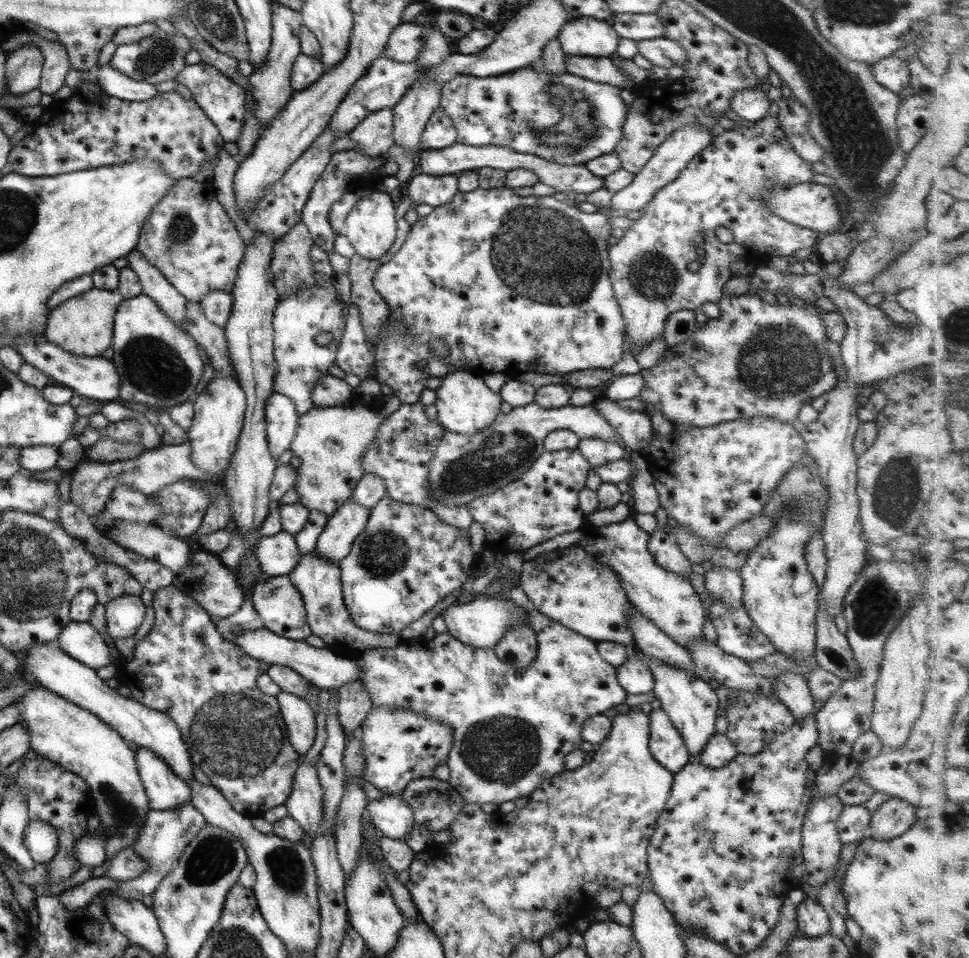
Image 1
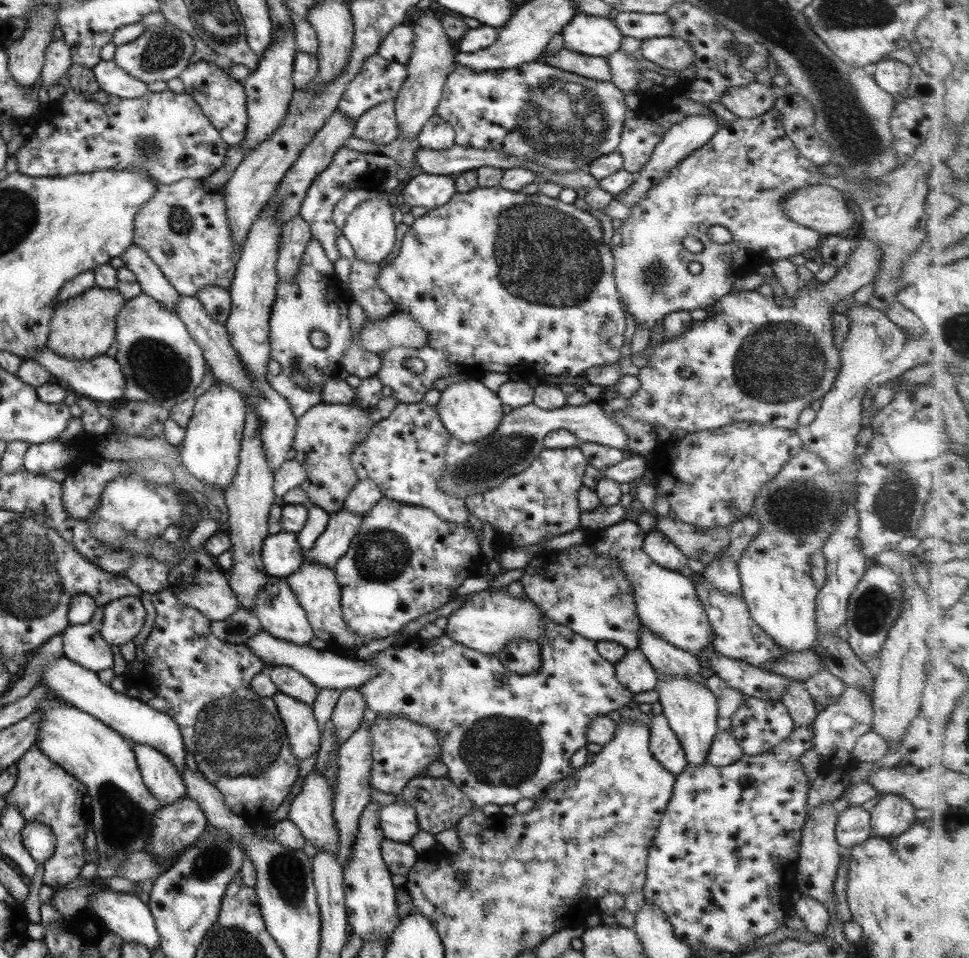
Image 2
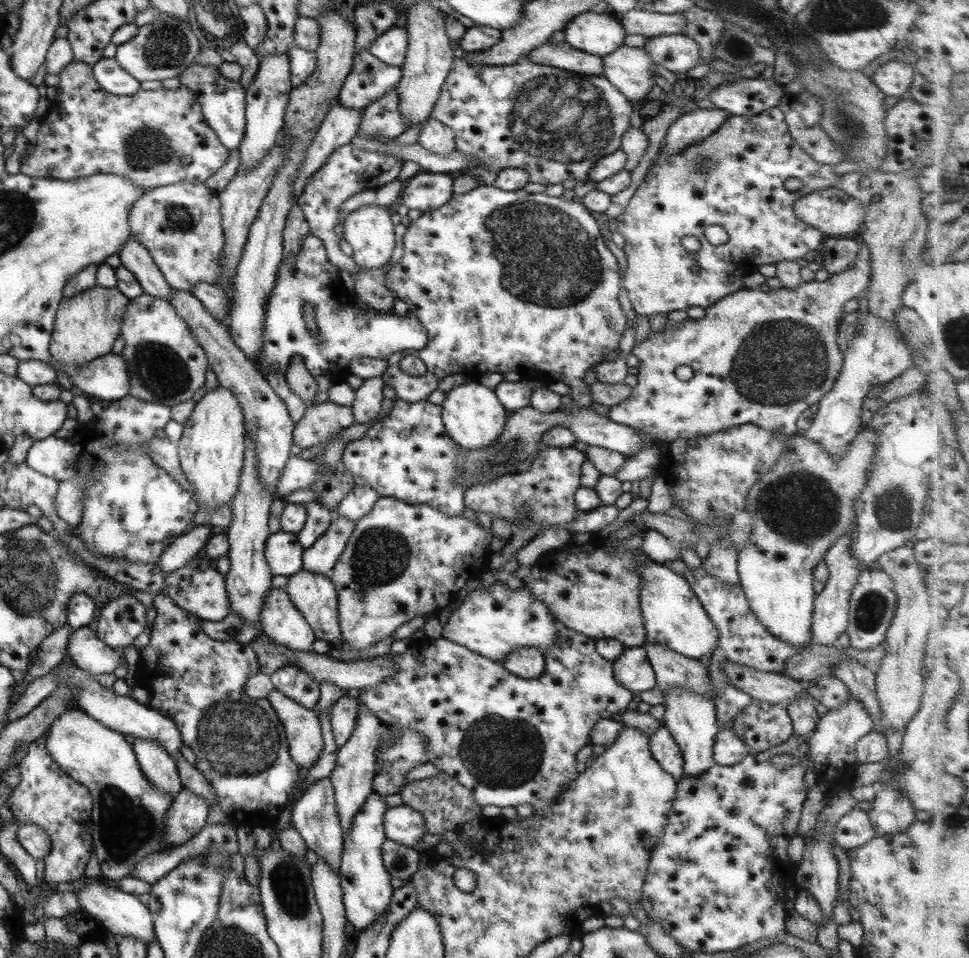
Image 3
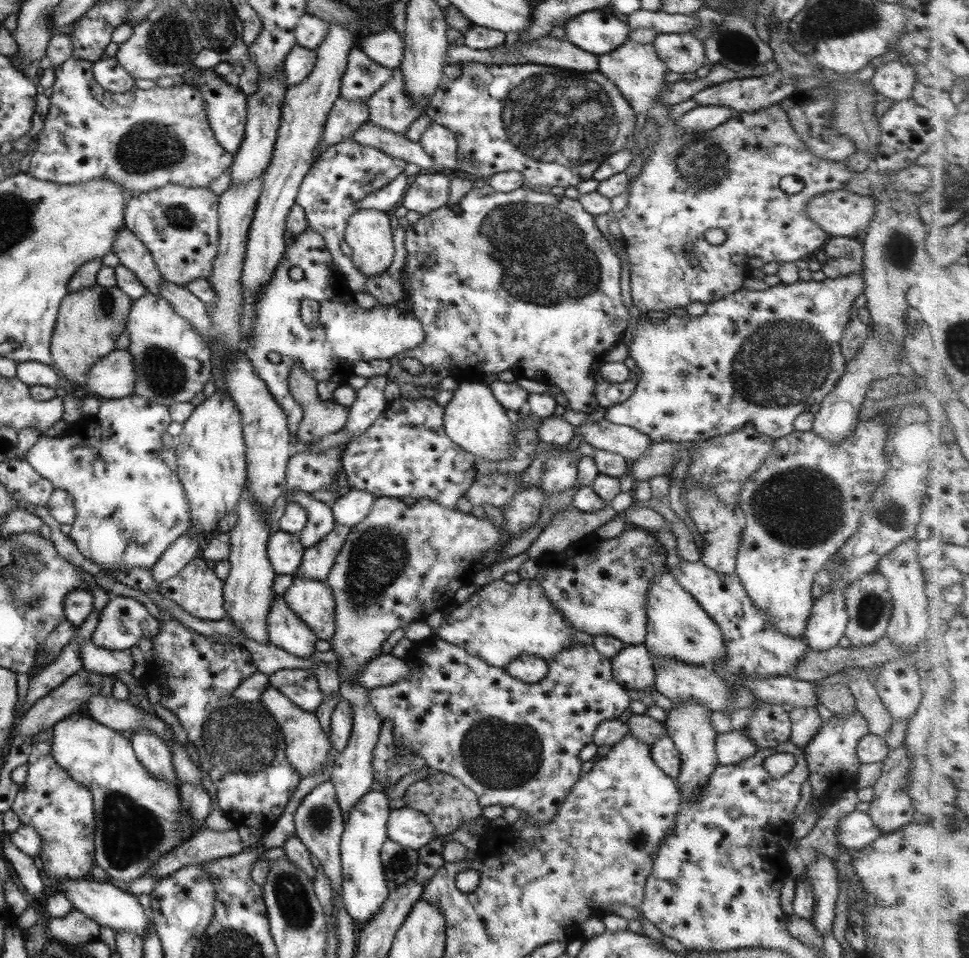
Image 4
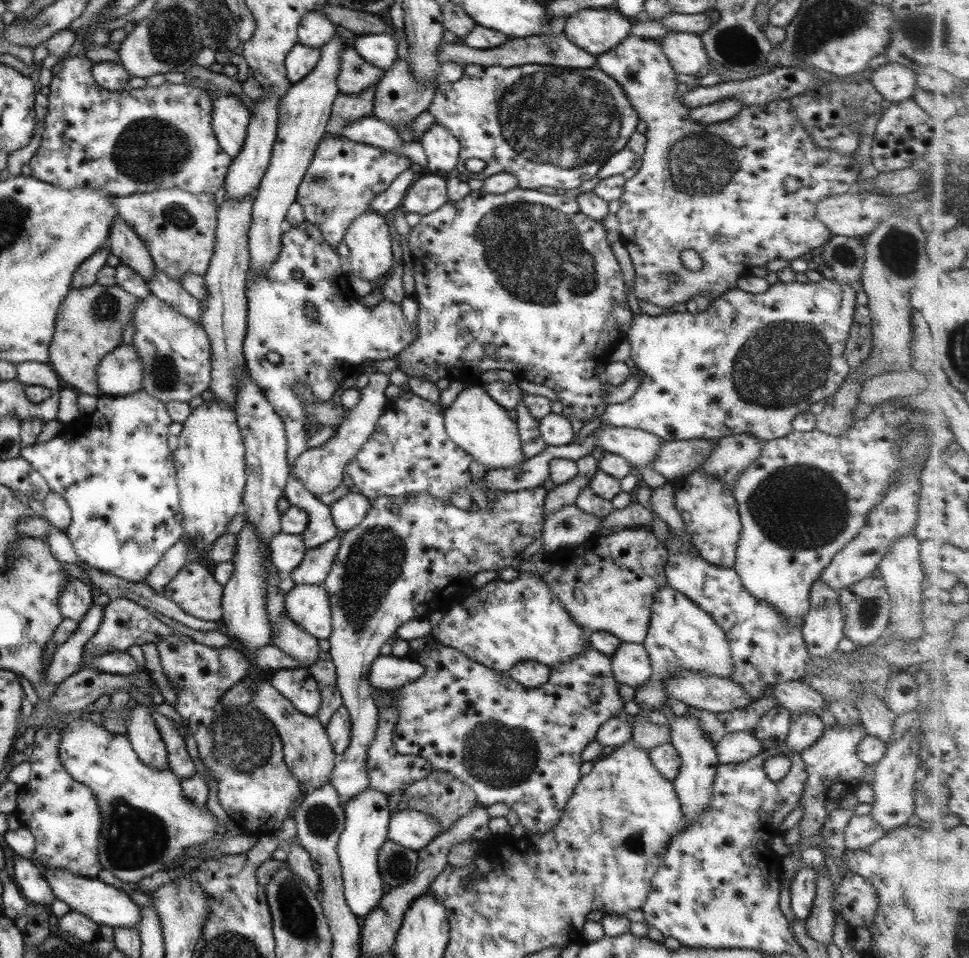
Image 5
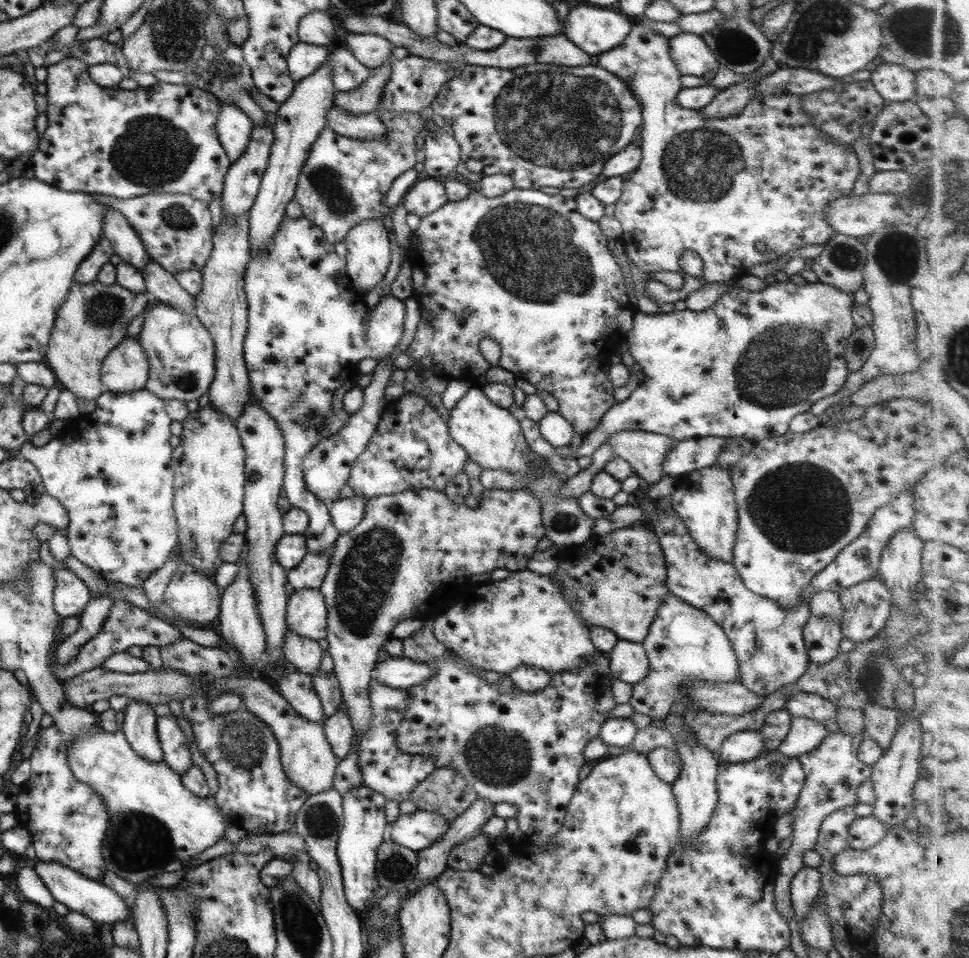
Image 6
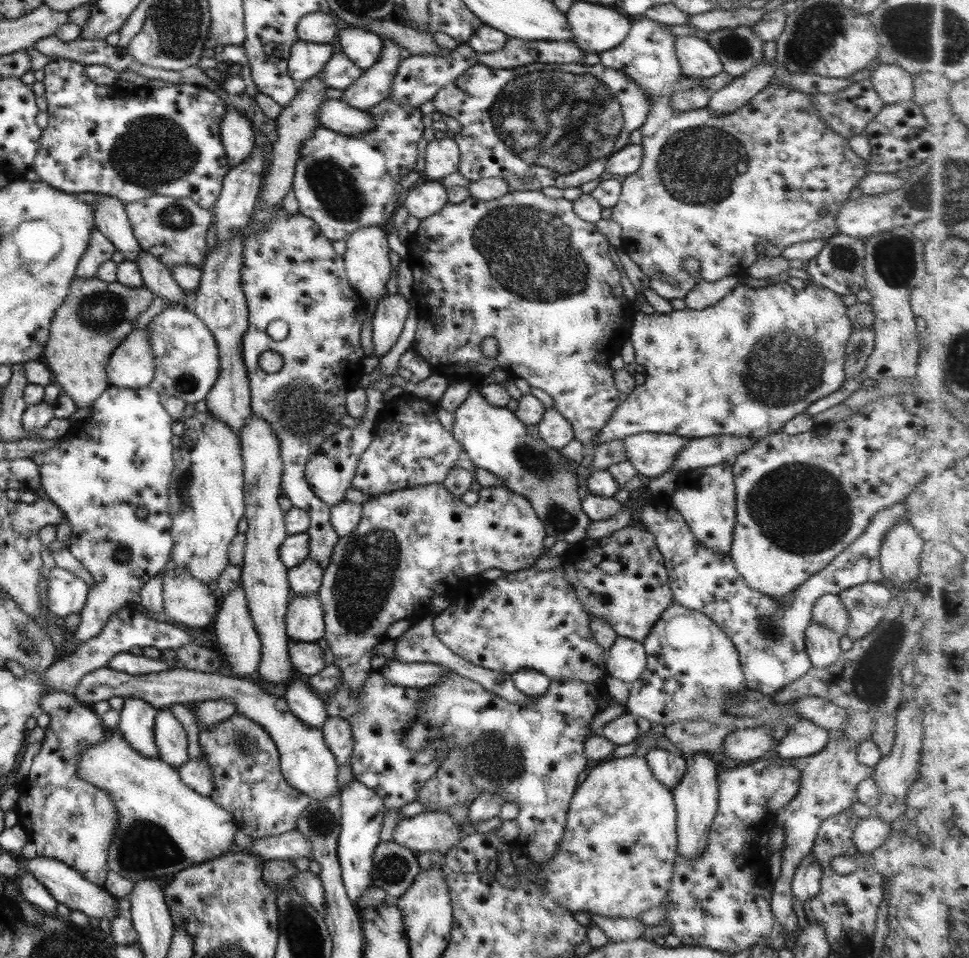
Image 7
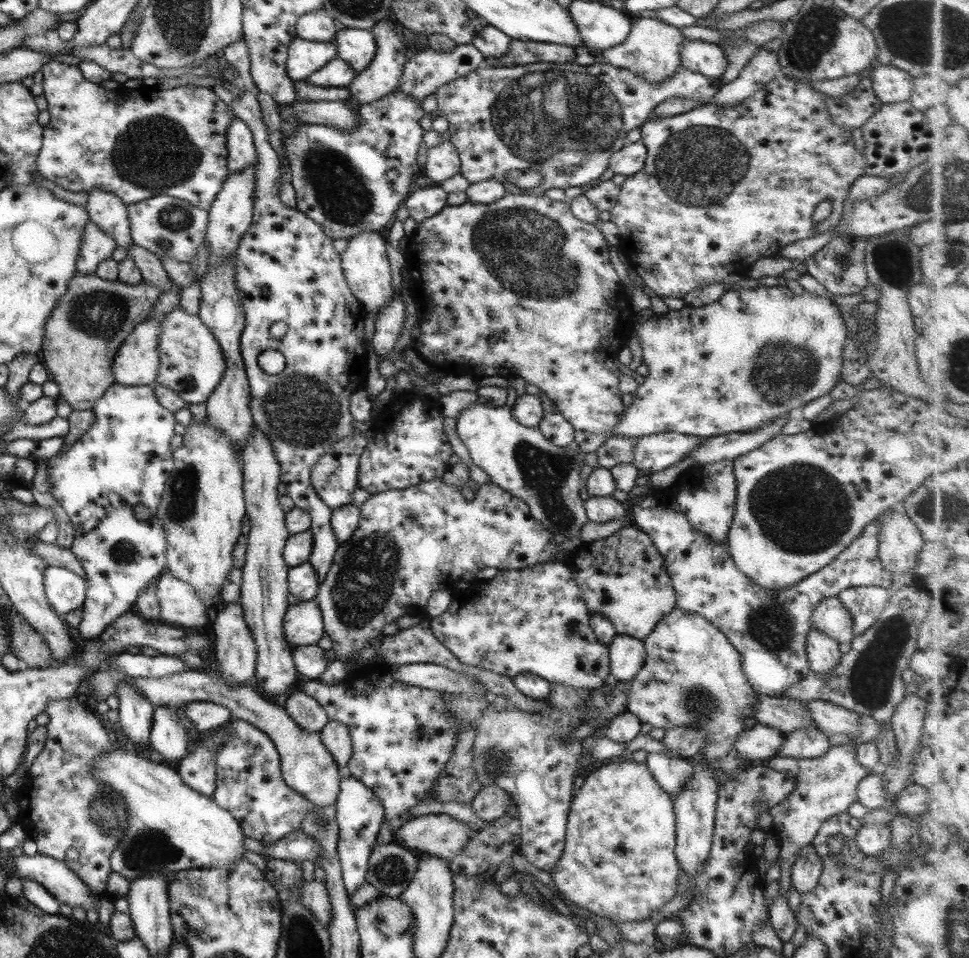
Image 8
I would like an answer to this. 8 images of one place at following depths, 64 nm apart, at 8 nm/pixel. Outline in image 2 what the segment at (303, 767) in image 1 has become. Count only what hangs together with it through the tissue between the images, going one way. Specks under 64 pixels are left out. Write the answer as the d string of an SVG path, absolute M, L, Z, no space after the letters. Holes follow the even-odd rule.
M309 772L303 777L299 793L289 804L286 818L295 824L304 840L310 842L315 850L325 849L335 856L339 851L339 834L337 834L335 820L333 820L333 798L334 792L327 786L325 779L320 774Z

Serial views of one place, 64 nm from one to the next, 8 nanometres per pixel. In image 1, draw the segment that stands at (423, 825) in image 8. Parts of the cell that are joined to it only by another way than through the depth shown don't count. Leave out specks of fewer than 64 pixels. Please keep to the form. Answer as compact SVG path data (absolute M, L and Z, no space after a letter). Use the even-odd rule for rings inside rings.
M388 794L367 801L364 814L383 837L398 841L404 840L414 823L411 807L400 795Z

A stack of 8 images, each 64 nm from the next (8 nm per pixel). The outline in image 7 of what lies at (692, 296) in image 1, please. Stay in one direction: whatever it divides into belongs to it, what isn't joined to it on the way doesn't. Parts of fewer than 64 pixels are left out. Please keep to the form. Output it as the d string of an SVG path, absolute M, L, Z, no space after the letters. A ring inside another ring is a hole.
M646 16L641 20L630 24L630 29L625 35L623 42L598 54L599 62L605 68L619 70L631 78L641 90L647 94L650 99L650 108L647 112L644 124L639 128L641 133L641 144L643 156L639 169L623 180L620 188L618 201L612 206L610 219L617 222L621 227L621 248L627 256L639 267L649 278L648 288L655 294L665 300L682 299L693 286L695 279L683 268L683 259L691 256L699 262L699 273L701 278L707 282L715 282L726 276L735 276L739 279L747 277L747 268L760 257L775 258L780 256L781 251L788 246L798 242L808 242L810 240L825 240L827 237L836 235L837 226L835 224L835 215L843 201L849 198L851 188L855 187L866 174L865 165L853 151L850 149L848 140L834 134L828 130L818 118L818 115L812 108L813 94L807 94L803 90L791 90L791 86L779 86L779 84L768 84L755 94L754 98L747 100L742 108L735 112L725 115L715 115L708 108L697 109L696 111L675 112L669 104L671 90L679 80L680 64L675 56L675 39L667 28L658 22L654 17ZM659 274L665 274L674 280L674 285L665 280L657 278Z

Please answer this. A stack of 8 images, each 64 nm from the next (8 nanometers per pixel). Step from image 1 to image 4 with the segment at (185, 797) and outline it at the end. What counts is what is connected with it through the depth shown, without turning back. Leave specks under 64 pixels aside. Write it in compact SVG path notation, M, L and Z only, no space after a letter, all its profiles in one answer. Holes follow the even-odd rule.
M136 729L131 731L130 743L137 760L152 778L179 783L171 765L169 747L161 738L144 729Z

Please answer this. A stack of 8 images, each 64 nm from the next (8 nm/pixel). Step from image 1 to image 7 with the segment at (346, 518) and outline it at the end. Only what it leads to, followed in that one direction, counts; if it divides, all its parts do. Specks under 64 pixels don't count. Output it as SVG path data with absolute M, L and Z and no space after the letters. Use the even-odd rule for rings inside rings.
M307 556L297 566L288 569L288 586L297 596L315 595L320 588L323 571L319 563Z

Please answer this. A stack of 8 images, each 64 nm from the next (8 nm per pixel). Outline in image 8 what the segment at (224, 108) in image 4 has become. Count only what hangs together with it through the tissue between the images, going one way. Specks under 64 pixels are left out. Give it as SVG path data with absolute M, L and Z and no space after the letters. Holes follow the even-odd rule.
M231 118L225 130L226 166L229 174L255 166L256 151L249 128L239 118Z

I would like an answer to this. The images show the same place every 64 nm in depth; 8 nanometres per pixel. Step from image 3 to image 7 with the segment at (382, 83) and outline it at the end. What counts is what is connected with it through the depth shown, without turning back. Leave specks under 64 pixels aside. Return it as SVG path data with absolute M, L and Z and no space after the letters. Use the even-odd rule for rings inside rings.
M336 48L323 66L323 70L315 75L323 81L323 85L327 85L327 88L345 90L351 82L355 82L355 78L359 78L361 72L359 67Z

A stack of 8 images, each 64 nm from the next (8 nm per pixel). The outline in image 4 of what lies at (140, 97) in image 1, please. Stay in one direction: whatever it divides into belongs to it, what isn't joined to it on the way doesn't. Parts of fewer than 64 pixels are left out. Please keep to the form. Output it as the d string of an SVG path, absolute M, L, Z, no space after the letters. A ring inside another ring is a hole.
M102 56L91 65L95 82L107 92L121 94L133 90L133 78L123 70L115 57Z

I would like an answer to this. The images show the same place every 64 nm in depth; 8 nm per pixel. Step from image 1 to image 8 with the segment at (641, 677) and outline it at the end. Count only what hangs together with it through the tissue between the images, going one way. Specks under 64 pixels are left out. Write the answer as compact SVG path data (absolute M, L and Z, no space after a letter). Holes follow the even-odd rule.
M615 634L607 644L609 674L617 681L629 682L643 666L646 653L641 641Z

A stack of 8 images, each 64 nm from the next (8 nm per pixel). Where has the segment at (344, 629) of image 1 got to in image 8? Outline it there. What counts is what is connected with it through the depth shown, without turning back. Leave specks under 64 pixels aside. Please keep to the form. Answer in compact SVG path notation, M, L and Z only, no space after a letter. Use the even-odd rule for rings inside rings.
M315 600L289 605L282 623L283 637L291 648L316 645L324 636L322 617Z

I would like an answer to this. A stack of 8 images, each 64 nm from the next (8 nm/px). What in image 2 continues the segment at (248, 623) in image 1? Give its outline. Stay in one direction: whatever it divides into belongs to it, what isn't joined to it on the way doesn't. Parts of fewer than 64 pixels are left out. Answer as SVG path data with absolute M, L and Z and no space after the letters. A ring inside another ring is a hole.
M237 608L228 618L211 621L209 633L230 645L241 645L246 638L262 631L259 620L245 608Z

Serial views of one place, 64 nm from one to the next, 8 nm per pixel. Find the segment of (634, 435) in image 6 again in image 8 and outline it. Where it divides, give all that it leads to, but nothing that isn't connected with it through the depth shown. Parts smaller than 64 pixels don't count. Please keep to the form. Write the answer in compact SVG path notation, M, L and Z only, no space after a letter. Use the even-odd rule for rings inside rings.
M671 431L637 437L632 464L648 476L687 458L689 451L703 439Z

